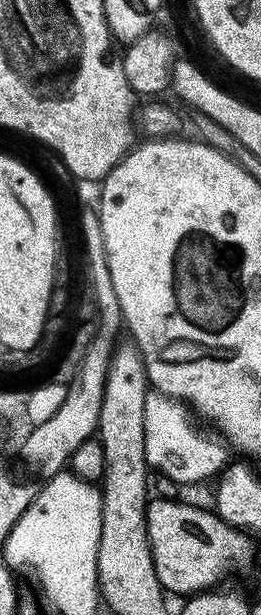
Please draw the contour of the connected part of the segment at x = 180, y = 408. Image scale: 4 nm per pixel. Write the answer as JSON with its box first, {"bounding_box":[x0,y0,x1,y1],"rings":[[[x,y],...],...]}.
{"bounding_box":[144,391,228,487],"rings":[[[157,391],[147,392],[144,403],[144,451],[147,466],[155,474],[166,476],[179,487],[206,481],[209,477],[217,478],[228,464],[228,445],[217,432],[201,427],[206,428],[199,424],[195,414],[183,402]]]}

